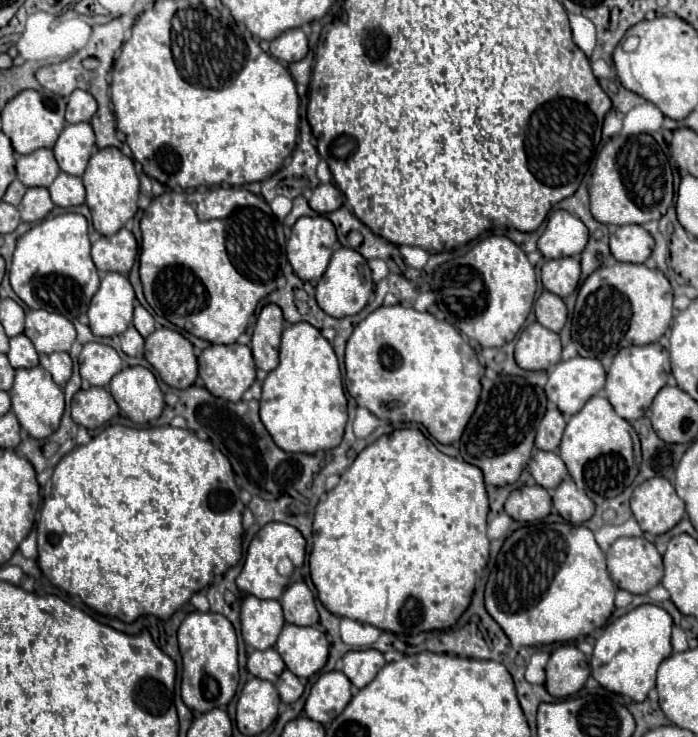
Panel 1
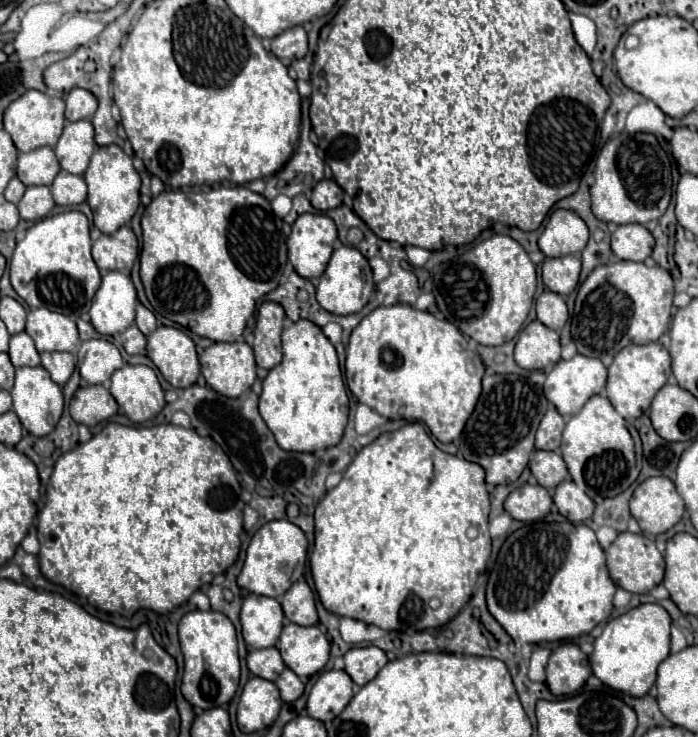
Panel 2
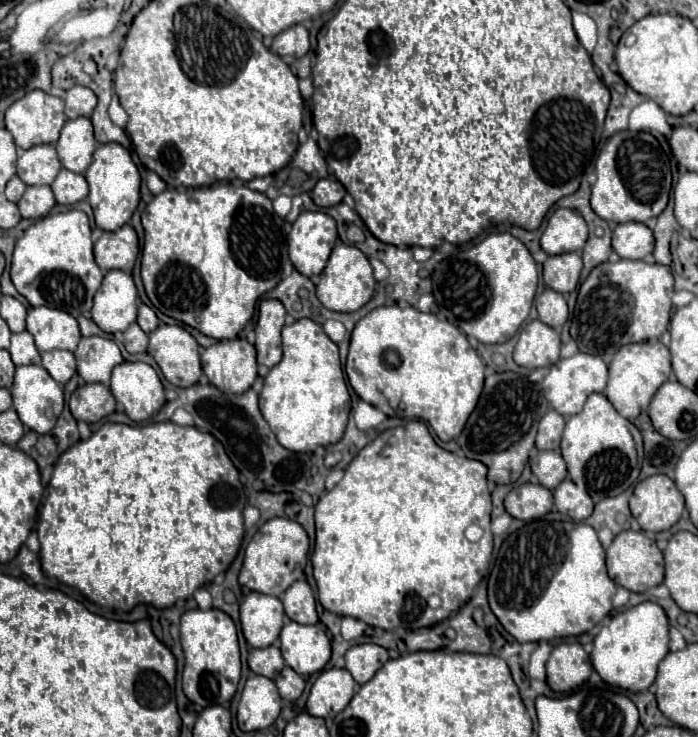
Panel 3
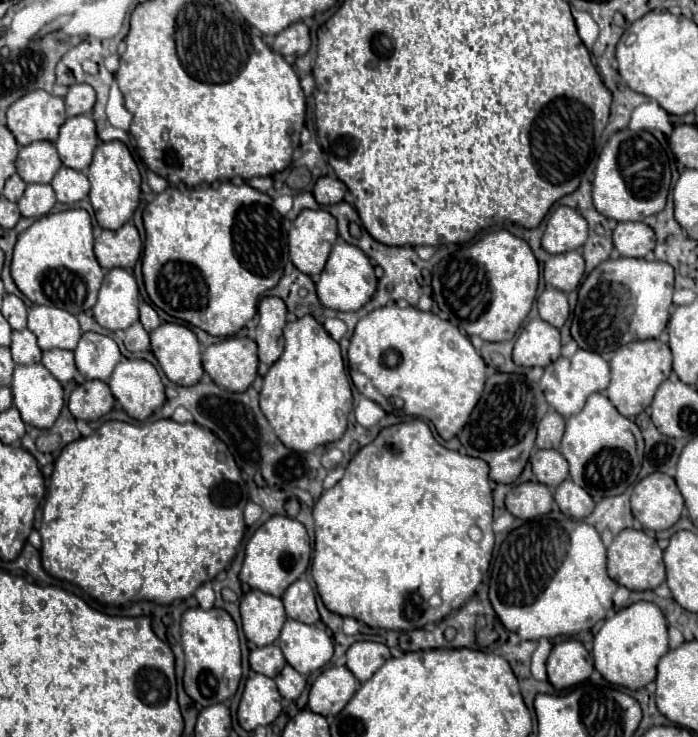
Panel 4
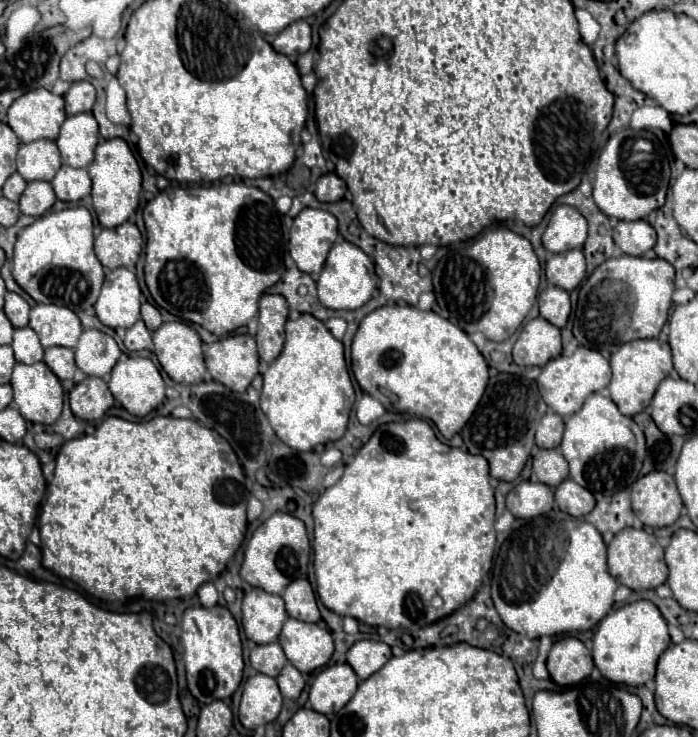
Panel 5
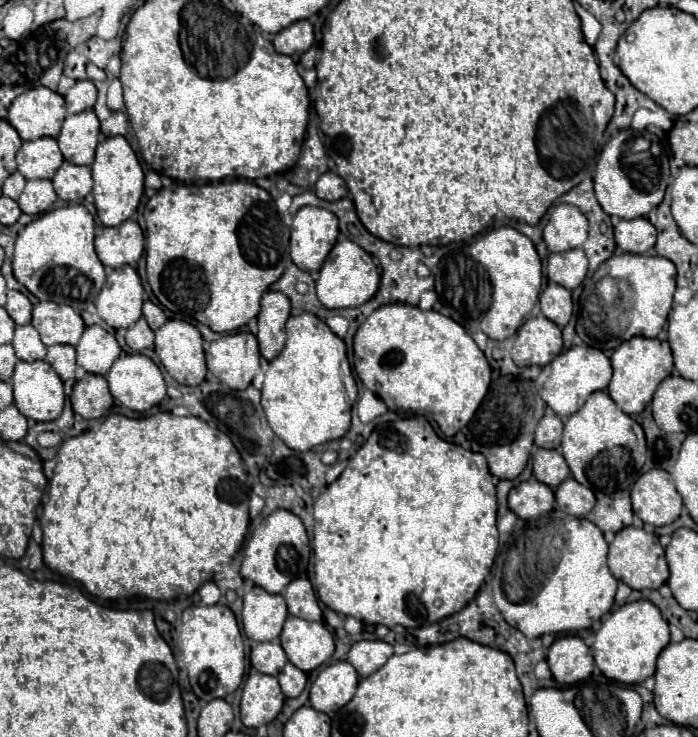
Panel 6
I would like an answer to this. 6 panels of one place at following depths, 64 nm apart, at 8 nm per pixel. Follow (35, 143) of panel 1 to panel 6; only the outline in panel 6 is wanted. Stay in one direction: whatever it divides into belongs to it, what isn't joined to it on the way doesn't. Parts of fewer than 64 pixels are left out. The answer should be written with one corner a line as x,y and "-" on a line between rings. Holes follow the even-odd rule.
44,86
20,94
8,108
8,122
18,130
22,140
36,140
44,136
56,138
62,120
66,118
64,98

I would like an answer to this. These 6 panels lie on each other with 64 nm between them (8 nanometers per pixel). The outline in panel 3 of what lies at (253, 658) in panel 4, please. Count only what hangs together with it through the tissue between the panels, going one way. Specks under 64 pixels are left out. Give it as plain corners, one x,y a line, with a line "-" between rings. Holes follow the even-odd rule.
276,646
254,648
248,656
248,666
252,672
274,680
278,676
278,672
282,672
282,668
284,668
284,658

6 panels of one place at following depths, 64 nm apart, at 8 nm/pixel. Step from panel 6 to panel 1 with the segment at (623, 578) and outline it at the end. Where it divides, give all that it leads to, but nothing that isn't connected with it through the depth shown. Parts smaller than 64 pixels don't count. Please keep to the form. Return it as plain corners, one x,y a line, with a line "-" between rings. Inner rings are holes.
644,536
618,538
606,552
606,562
614,584
630,594
646,594
664,574
662,556

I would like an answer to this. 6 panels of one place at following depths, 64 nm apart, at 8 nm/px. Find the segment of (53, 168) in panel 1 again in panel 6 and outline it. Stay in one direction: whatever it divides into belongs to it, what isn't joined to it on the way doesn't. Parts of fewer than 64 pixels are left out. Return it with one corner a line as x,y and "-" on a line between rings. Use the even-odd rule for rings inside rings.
38,138
22,142
16,154
17,171
26,178
48,178
52,180
54,172
62,166
64,157
56,138

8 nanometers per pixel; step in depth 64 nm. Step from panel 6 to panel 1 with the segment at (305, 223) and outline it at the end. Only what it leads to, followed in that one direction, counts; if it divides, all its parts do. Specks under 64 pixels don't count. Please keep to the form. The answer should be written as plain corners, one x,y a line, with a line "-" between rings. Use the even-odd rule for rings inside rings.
326,216
298,218
286,244
286,254
294,272
302,280
318,280
330,262
336,240
334,224

